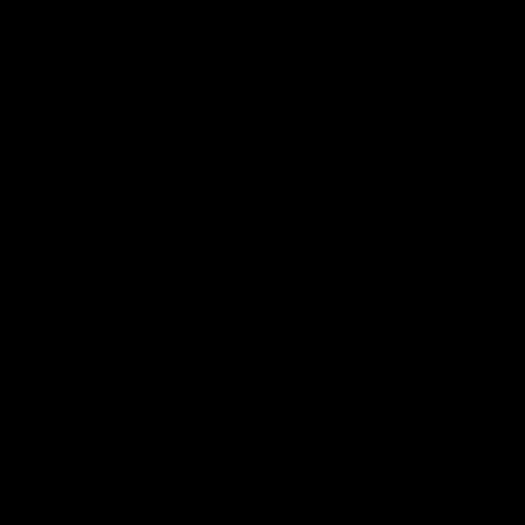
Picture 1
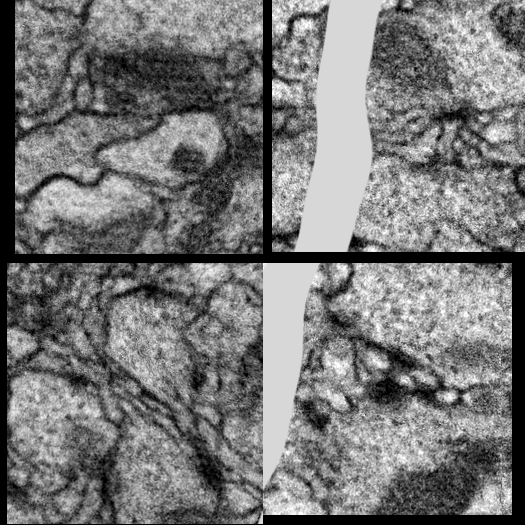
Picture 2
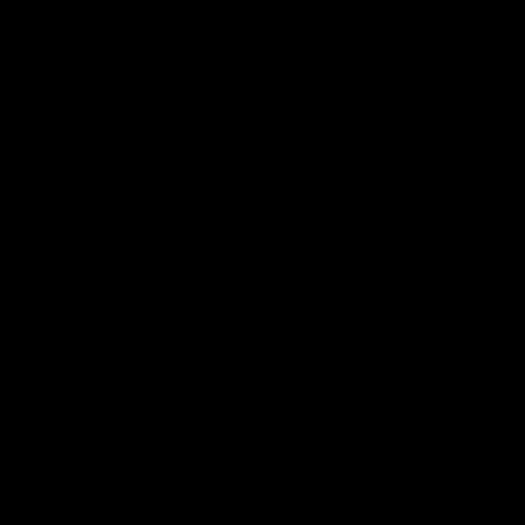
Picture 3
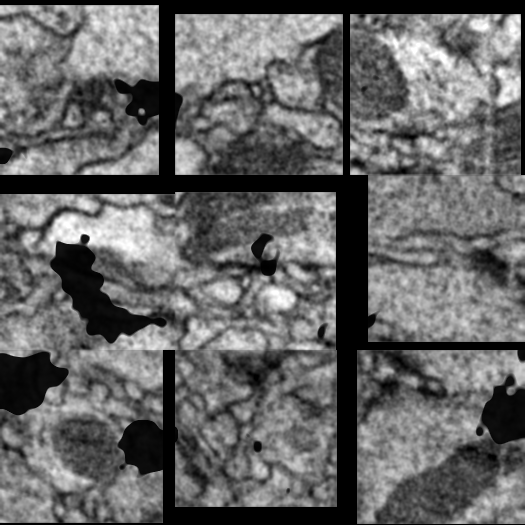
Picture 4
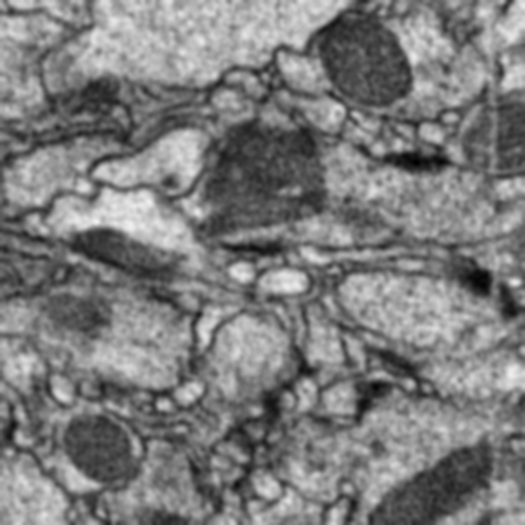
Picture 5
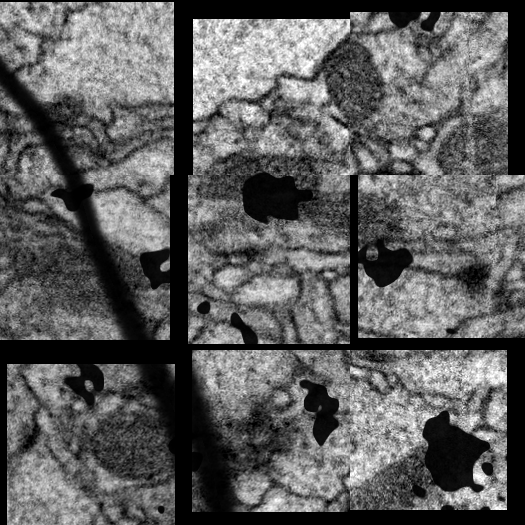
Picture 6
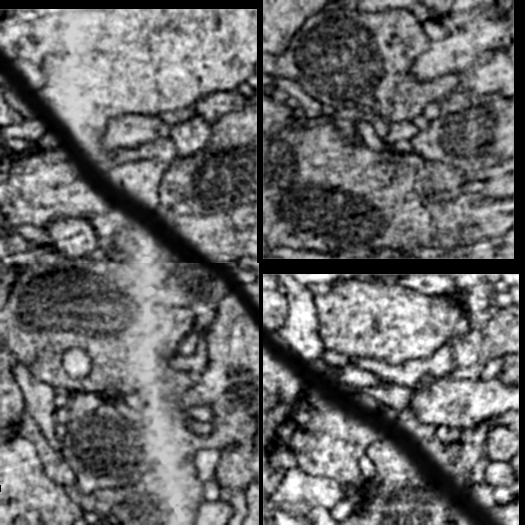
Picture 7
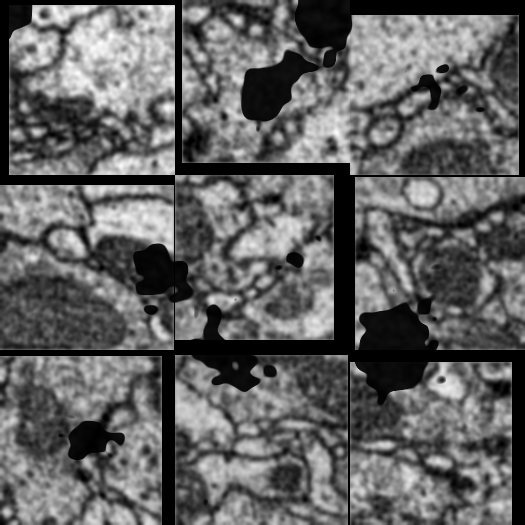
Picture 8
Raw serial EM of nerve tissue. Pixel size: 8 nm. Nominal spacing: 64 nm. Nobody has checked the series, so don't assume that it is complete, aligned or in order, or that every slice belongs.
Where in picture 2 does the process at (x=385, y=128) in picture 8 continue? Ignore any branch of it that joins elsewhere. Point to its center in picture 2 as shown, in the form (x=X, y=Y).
(x=252, y=86)

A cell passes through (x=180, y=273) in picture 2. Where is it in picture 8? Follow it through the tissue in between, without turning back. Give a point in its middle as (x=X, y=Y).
(x=251, y=446)

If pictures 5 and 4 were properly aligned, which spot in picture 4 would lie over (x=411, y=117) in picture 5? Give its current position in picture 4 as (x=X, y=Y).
(x=407, y=131)

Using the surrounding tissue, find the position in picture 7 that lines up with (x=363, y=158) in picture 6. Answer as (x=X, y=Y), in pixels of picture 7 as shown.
(x=369, y=136)

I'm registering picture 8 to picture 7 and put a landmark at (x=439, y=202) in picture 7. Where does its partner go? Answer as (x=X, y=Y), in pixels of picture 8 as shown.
(x=451, y=389)

